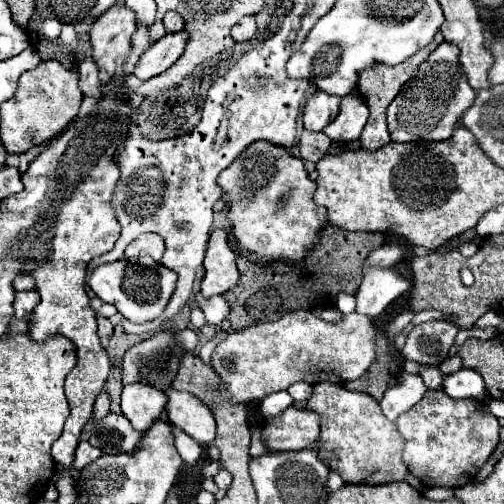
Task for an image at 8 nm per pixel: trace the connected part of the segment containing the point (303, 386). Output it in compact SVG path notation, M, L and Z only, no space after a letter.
M300 381L300 383L294 383L294 385L288 389L288 393L292 395L294 403L302 403L302 401L306 401L306 399L312 395L312 385L306 383L306 381Z

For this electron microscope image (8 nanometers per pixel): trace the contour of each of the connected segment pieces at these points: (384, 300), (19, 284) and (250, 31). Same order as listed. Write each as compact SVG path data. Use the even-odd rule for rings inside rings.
M362 267L362 285L356 293L356 311L378 317L394 299L410 289L410 281L396 267Z
M18 275L14 281L14 289L16 291L32 291L32 289L36 289L36 281L32 275Z
M242 17L232 27L234 41L250 41L254 35L256 35L256 21L254 21L254 17Z

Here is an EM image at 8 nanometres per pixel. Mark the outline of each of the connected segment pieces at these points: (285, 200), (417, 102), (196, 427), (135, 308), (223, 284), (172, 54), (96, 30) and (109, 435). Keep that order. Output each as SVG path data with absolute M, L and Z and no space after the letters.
M254 141L232 161L216 181L226 195L226 217L232 223L232 233L236 241L246 249L256 253L258 257L264 257L268 261L276 259L302 259L316 243L318 233L328 225L328 211L314 203L312 195L316 191L316 183L310 181L302 159L290 155L288 149L278 147L270 141Z
M442 43L418 69L418 73L404 83L396 99L388 107L388 131L392 141L446 141L452 137L454 125L462 113L472 105L472 87L466 81L462 65L458 61L458 47Z
M172 387L166 391L166 395L166 415L170 423L202 445L212 443L216 437L216 421L210 409L202 401L196 401L196 397L190 393L182 393Z
M138 257L136 261L124 259L96 267L88 279L88 285L102 301L112 303L126 319L134 323L146 323L162 315L172 291L176 289L176 273L152 261L150 257Z
M214 229L208 241L208 251L204 259L204 281L202 281L202 295L214 297L230 291L238 283L238 267L236 267L236 253L228 245L228 235L224 229Z
M178 31L178 33L168 33L162 39L158 39L150 49L144 51L144 55L140 57L134 75L142 81L156 77L160 73L164 73L168 67L172 67L178 57L184 53L188 41L188 31Z
M114 5L102 13L90 29L92 57L108 75L118 75L130 53L130 39L136 31L136 15L124 5Z
M108 413L104 419L92 423L92 435L88 441L102 453L132 453L140 437L142 433L136 433L124 415Z

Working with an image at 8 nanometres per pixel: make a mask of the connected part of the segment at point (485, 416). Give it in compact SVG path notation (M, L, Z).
M442 389L426 391L422 401L396 421L398 431L406 439L404 463L422 485L462 487L488 461L500 440L500 424L488 405L476 399L452 399Z

